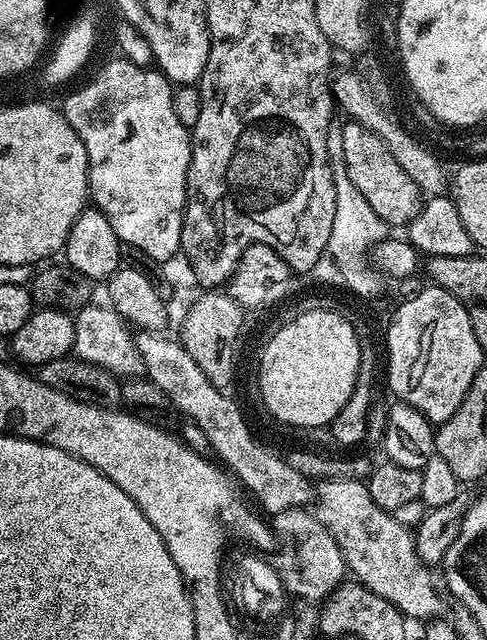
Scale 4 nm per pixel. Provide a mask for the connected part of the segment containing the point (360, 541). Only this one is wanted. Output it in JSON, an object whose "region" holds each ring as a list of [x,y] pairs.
{"region":[[[325,479],[318,484],[317,516],[332,534],[346,563],[346,570],[358,582],[364,583],[377,597],[385,597],[408,620],[430,621],[440,614],[443,603],[435,592],[432,568],[419,560],[415,553],[415,536],[396,521],[390,511],[382,511],[369,497],[362,479]]]}

